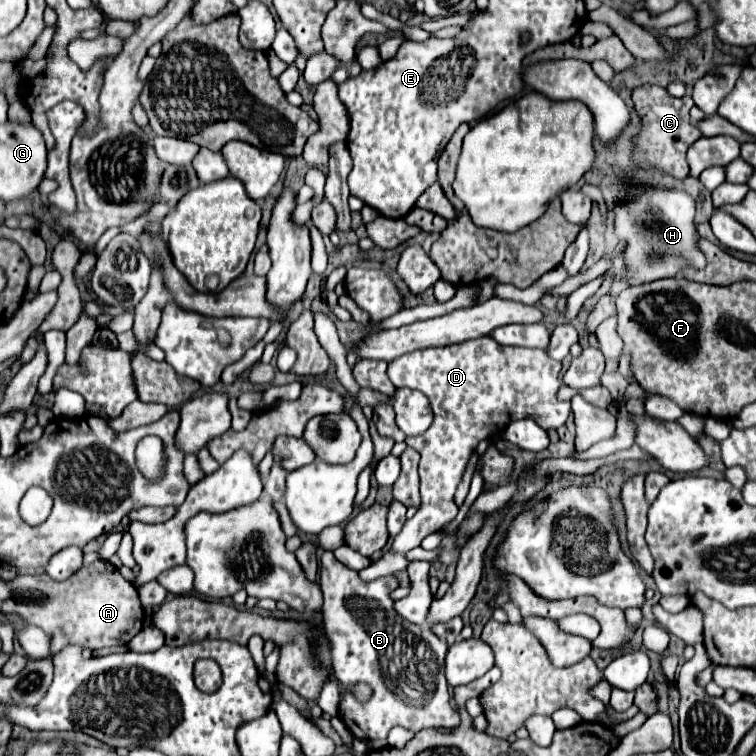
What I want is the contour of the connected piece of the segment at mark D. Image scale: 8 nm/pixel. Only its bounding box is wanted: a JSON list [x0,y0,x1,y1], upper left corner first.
[358,336,570,582]

